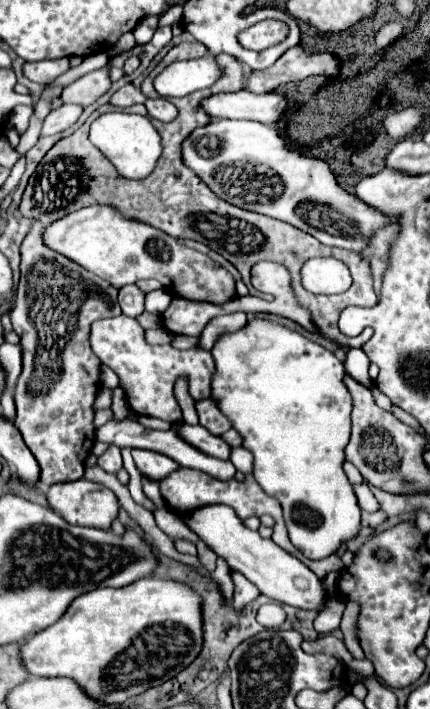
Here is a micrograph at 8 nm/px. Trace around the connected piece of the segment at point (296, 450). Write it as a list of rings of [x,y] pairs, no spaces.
[[[266,318],[250,320],[240,332],[224,334],[214,344],[212,356],[216,362],[212,398],[218,400],[220,410],[232,420],[244,438],[244,446],[254,454],[254,478],[268,496],[280,502],[290,542],[310,560],[334,554],[360,532],[360,508],[342,470],[352,412],[352,397],[342,384],[344,364],[318,342]]]

